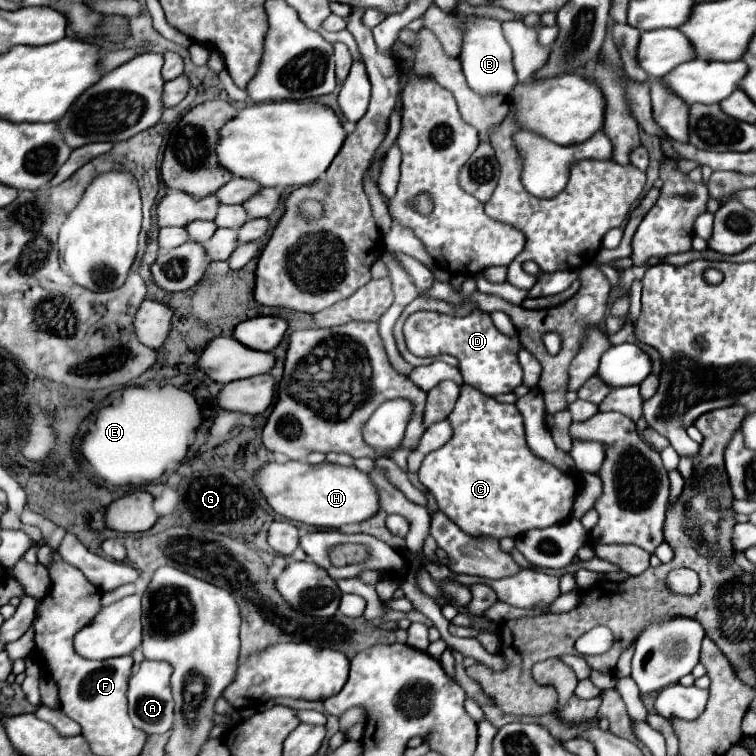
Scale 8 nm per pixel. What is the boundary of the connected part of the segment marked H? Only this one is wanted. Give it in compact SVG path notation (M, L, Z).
M290 460L284 464L270 462L254 472L254 484L260 488L268 506L292 522L330 522L330 524L310 524L320 528L340 528L342 524L362 522L378 512L376 486L370 482L368 474L354 466L340 466L332 462L308 464L300 460Z

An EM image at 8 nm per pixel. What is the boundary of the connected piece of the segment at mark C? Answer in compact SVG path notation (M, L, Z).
M464 384L462 390L460 390L460 398L458 398L458 402L456 402L452 414L448 416L448 422L450 422L450 426L452 426L452 430L454 430L452 438L448 440L448 444L444 444L442 448L438 448L436 452L432 452L432 454L428 454L428 456L424 458L424 462L422 462L420 470L418 470L418 478L420 478L420 482L434 494L434 498L436 498L436 502L438 502L438 508L440 508L450 520L454 520L464 532L468 532L470 536L494 536L494 538L498 538L498 540L504 538L504 536L512 536L512 538L514 538L514 536L520 536L522 532L528 532L528 530L532 530L532 528L552 526L552 524L556 524L556 522L560 522L560 520L566 520L566 518L570 516L574 498L576 498L576 494L578 494L578 478L572 476L572 474L558 472L558 468L552 468L552 464L544 464L544 460L538 460L538 456L532 456L532 450L530 450L528 444L526 444L522 416L520 416L518 408L516 408L514 404L500 404L500 402L496 402L494 398L482 394L480 390L476 390L476 388Z

